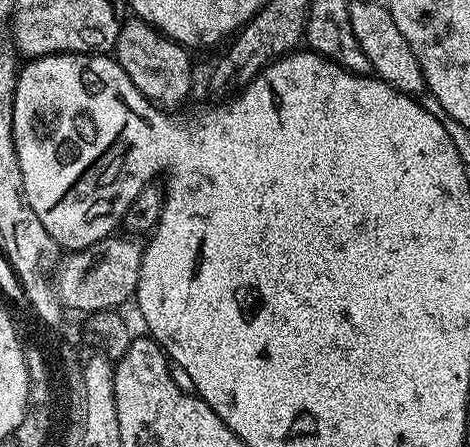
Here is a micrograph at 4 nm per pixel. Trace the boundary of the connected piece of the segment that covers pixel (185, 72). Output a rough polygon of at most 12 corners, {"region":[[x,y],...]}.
{"region":[[140,18],[118,27],[113,57],[149,102],[190,94],[191,51]]}

